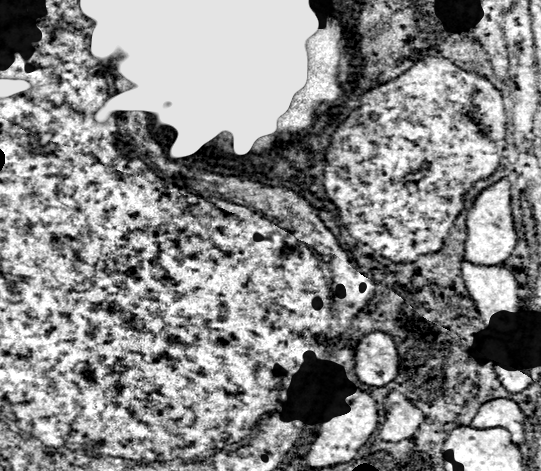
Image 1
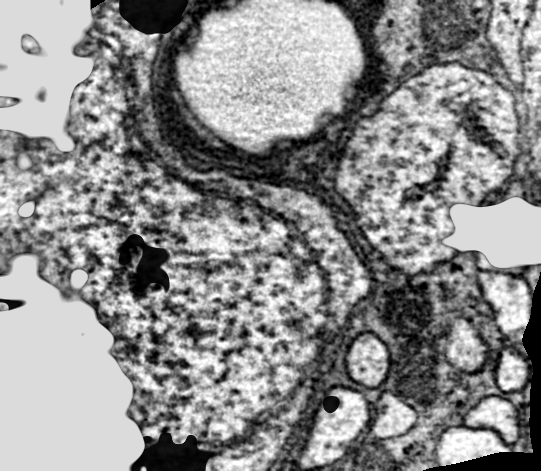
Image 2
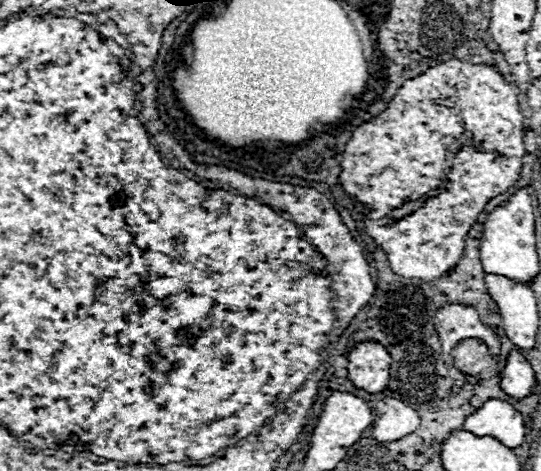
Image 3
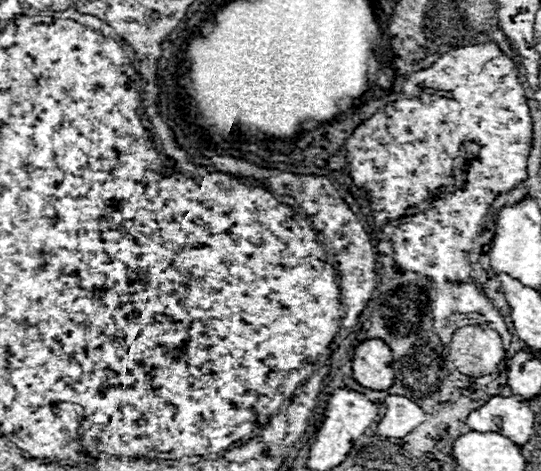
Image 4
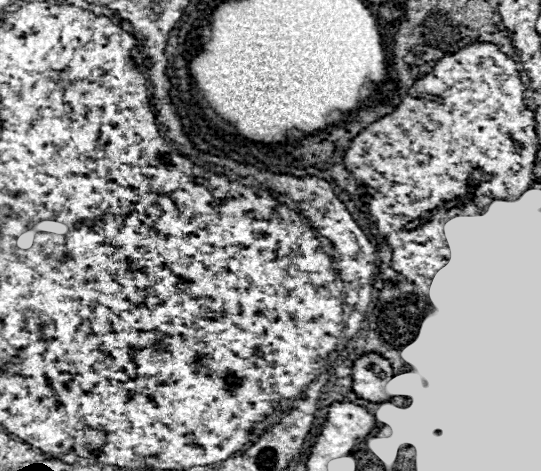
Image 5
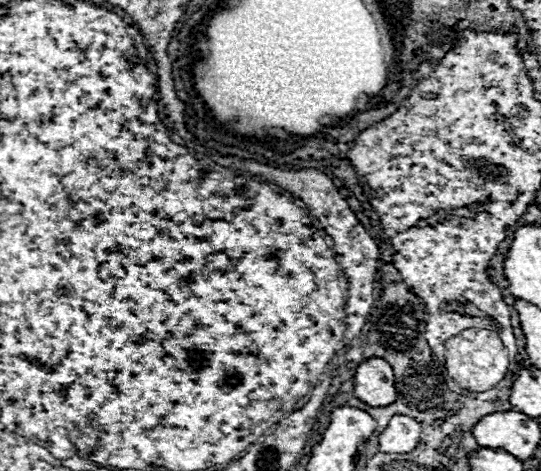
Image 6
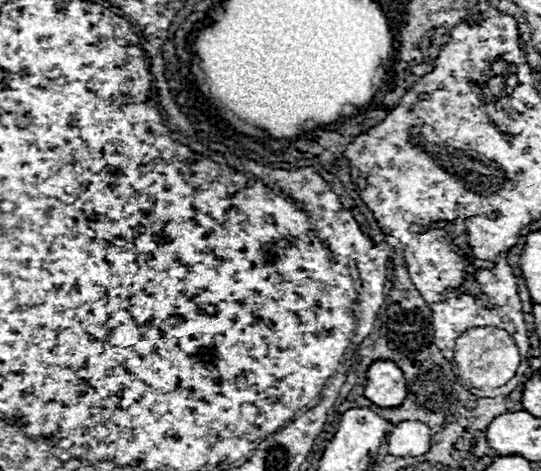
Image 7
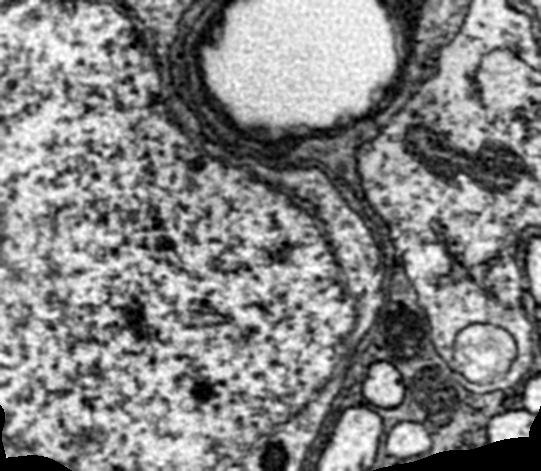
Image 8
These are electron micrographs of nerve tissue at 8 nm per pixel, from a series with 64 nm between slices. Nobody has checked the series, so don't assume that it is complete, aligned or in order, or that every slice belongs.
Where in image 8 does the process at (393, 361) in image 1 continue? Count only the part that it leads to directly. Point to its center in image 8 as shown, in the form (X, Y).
(383, 386)

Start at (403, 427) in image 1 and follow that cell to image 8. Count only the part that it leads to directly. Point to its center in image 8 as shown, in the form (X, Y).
(407, 439)

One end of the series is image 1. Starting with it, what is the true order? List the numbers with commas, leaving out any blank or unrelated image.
1, 2, 3, 4, 5, 6, 7, 8

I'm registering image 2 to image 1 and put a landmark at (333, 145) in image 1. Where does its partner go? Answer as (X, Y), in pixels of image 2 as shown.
(342, 149)

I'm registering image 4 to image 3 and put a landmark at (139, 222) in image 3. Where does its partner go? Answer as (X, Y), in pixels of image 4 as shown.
(136, 229)

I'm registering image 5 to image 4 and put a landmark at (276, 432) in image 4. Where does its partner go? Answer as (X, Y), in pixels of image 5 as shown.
(273, 439)

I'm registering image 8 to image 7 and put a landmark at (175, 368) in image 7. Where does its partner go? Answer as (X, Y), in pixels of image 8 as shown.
(161, 378)

